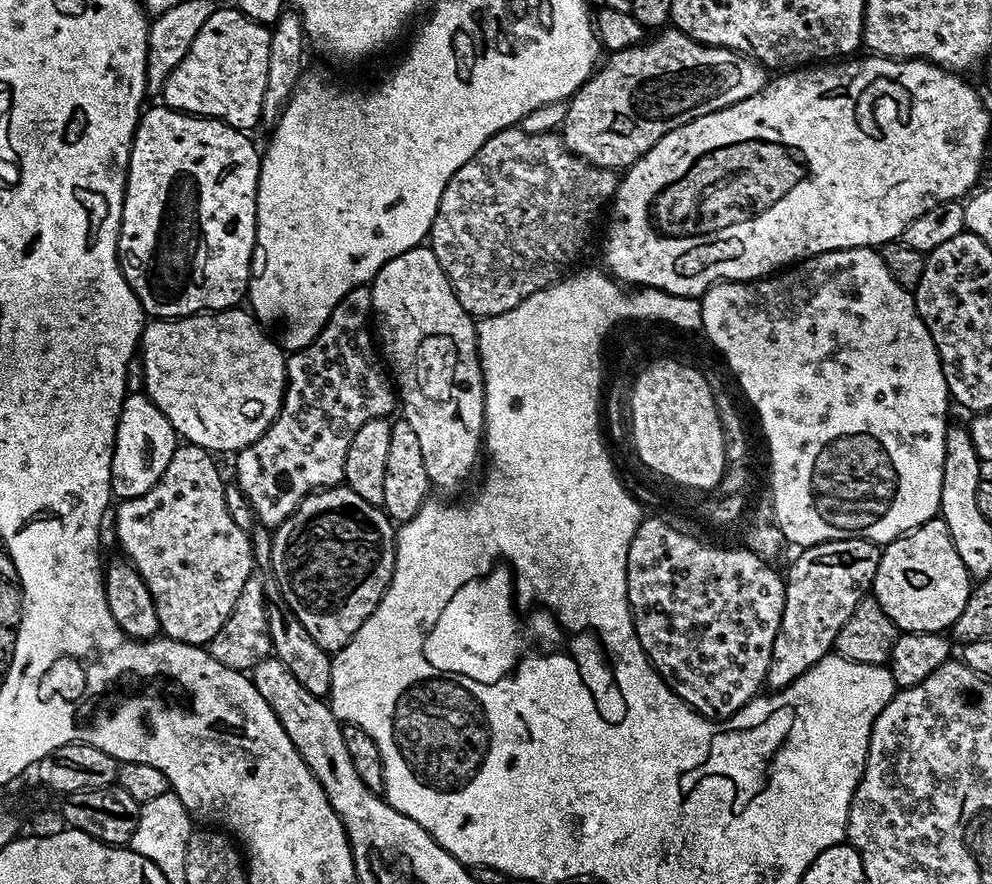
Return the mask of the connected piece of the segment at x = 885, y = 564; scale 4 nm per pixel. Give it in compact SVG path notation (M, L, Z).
M943 518L928 520L919 528L883 545L870 592L901 633L951 629L974 591L964 563L958 558Z

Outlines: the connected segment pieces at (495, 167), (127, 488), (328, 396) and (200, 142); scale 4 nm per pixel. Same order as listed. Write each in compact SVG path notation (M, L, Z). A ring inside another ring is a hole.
M513 126L494 134L478 149L474 158L470 158L470 162L463 164L450 178L450 182L446 182L446 190L442 190L442 198L438 202L438 214L434 214L430 233L432 253L438 258L444 273L448 275L448 281L452 284L458 302L462 302L462 310L466 310L473 318L497 316L506 310L514 310L514 306L518 306L535 292L540 292L543 288L549 288L551 284L557 283L567 273L564 271L583 254L584 247L591 242L600 215L602 215L602 220L606 209L611 205L612 197L616 194L617 183L618 176L613 169L595 168L589 160L576 156L564 145L563 139L556 132L530 134L525 128Z
M129 391L122 402L120 417L116 423L116 445L112 455L110 474L112 475L112 494L117 501L133 500L146 490L150 490L166 474L170 458L178 446L178 437L174 426L154 406L154 402L143 391Z
M361 286L347 292L347 294L345 294L345 296L338 302L338 306L334 306L330 318L324 324L324 329L304 348L295 349L295 351L287 357L284 401L280 403L280 413L276 416L276 421L264 431L262 438L258 438L250 446L246 446L240 452L235 453L236 480L240 483L240 488L244 491L244 496L248 499L249 506L256 511L256 516L260 519L257 521L259 521L263 527L269 530L274 530L283 520L290 518L290 514L294 514L296 507L298 507L307 496L311 496L312 493L319 492L326 488L335 488L343 485L344 467L346 466L346 450L350 450L350 442L354 442L354 434L358 434L358 429L363 426L365 422L388 418L393 415L391 413L392 407L397 407L398 392L394 387L393 381L390 379L389 369L386 367L385 361L382 359L381 353L378 351L378 344L374 339L374 332L371 332L371 330L368 329L368 319L373 319L373 316L371 287Z
M149 107L136 123L136 133L132 139L130 162L128 163L128 181L124 187L124 205L120 219L120 233L116 256L120 259L120 269L145 313L152 318L179 318L197 314L215 314L235 308L245 299L248 282L254 267L256 246L256 187L260 177L261 153L256 152L247 131L224 124L220 120L210 120L207 116L190 116L187 112L178 112L174 108Z

